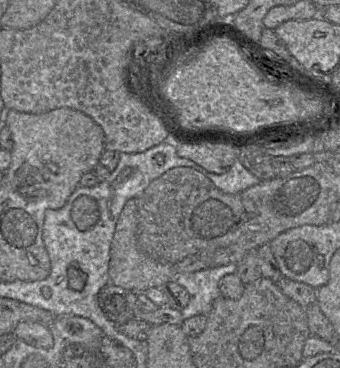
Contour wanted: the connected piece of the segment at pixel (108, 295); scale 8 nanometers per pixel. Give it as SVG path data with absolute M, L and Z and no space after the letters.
M108 283L99 293L99 305L105 316L121 327L134 319L140 310L135 292Z

